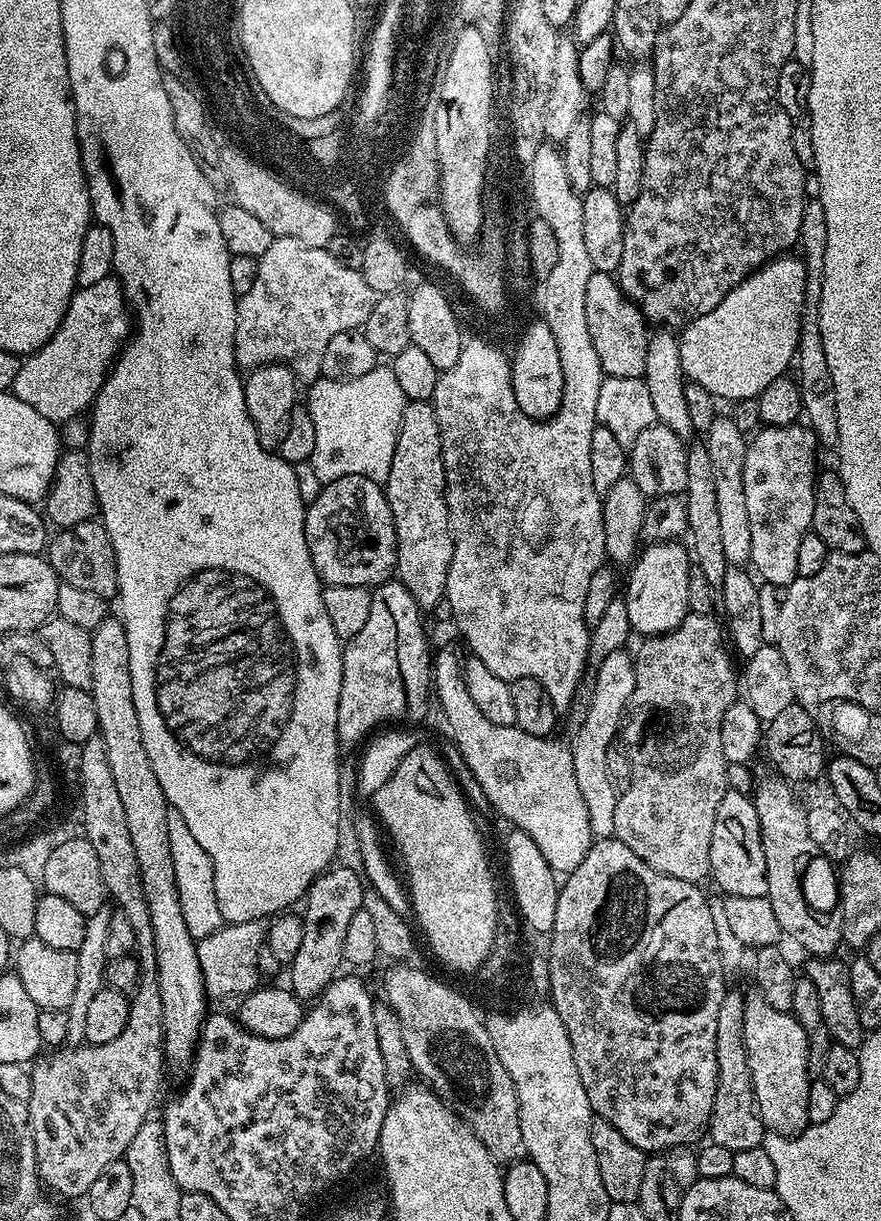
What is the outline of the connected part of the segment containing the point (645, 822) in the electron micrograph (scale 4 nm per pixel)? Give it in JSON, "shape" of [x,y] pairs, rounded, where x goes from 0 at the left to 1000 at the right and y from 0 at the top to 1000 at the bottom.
{"shape":[[[791,501],[784,502],[778,505],[775,509],[765,516],[750,521],[734,522],[728,527],[731,528],[720,534],[722,545],[720,568],[715,572],[711,586],[706,590],[706,606],[709,606],[707,609],[717,620],[717,636],[715,644],[703,649],[697,663],[698,687],[715,693],[715,696],[720,696],[720,699],[724,699],[724,703],[729,703],[729,706],[737,708],[742,713],[747,713],[760,719],[774,719],[784,724],[798,722],[798,717],[805,717],[806,683],[810,683],[810,670],[815,667],[815,659],[818,658],[822,651],[829,648],[826,645],[827,625],[820,618],[820,588],[824,585],[824,581],[829,581],[831,576],[838,572],[838,547],[837,545],[835,547],[831,545],[832,535],[824,527],[823,515],[820,514],[818,509],[816,507],[813,509],[810,505],[812,504],[808,503],[798,505]]]}

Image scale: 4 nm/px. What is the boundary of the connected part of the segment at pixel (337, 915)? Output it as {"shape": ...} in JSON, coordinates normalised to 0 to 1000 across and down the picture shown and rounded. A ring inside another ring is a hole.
{"shape":[[[373,710],[360,717],[347,731],[350,744],[343,747],[345,764],[343,776],[329,791],[331,803],[329,808],[334,815],[346,821],[358,820],[372,807],[381,802],[390,790],[388,771],[393,769],[393,761],[397,752],[413,742],[414,722],[410,715],[400,711]],[[386,793],[386,794],[385,794]]]}

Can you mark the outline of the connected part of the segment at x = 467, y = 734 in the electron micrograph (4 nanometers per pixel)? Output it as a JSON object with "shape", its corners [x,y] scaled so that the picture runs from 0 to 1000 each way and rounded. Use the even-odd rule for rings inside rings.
{"shape":[[[504,547],[494,551],[493,570],[499,572],[509,600],[555,660],[570,671],[578,672],[582,679],[602,683],[602,686],[611,690],[611,696],[615,696],[628,714],[644,716],[661,709],[661,703],[665,703],[674,686],[670,680],[670,667],[665,667],[665,656],[661,654],[661,647],[656,647],[656,637],[652,637],[648,612],[632,604],[597,601],[585,595],[575,596],[556,591],[556,588],[538,578],[538,572],[533,572],[533,565],[529,565],[527,554],[519,548],[516,550],[513,547]]]}

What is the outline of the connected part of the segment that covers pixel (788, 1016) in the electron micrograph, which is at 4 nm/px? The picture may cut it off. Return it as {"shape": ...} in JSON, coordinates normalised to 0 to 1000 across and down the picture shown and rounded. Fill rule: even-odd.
{"shape":[[[860,814],[846,815],[844,836],[851,883],[868,925],[885,930],[914,927],[918,922],[916,899],[919,897],[915,844],[910,844],[898,829],[879,827],[879,824]]]}

